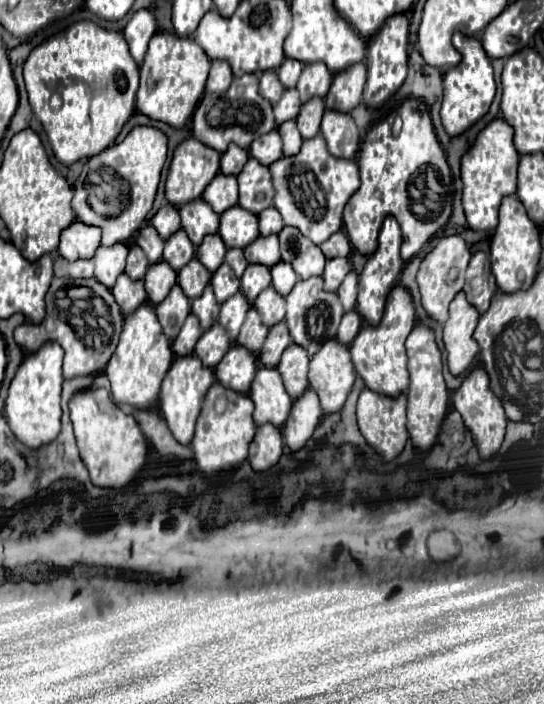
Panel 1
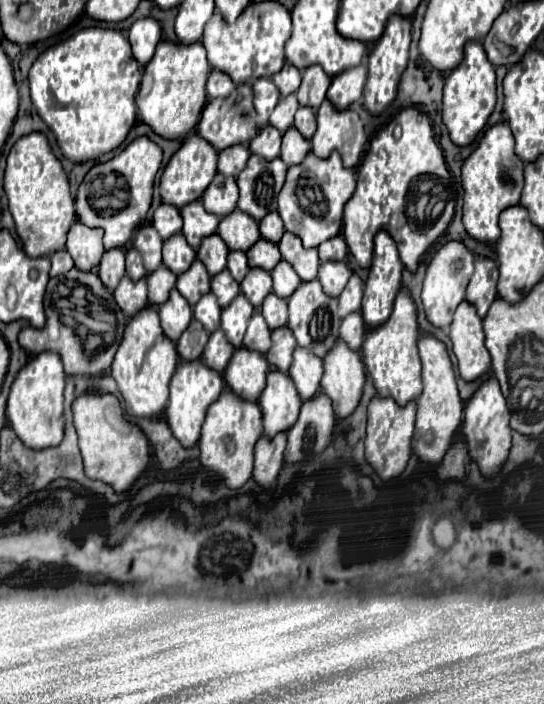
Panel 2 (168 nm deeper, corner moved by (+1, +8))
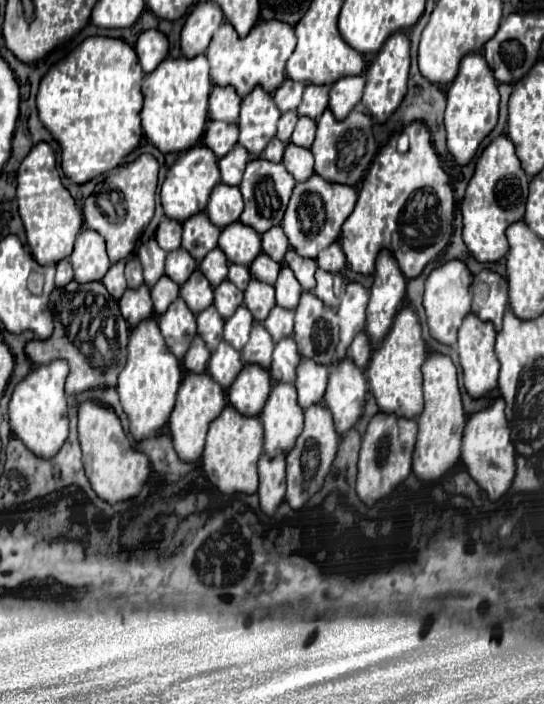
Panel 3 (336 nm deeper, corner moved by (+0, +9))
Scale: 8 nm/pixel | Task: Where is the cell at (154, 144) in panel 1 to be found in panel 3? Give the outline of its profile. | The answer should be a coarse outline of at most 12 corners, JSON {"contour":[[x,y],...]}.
{"contour":[[143,153],[105,177],[125,177],[125,217],[109,221],[95,197],[85,227],[107,241],[111,263],[127,259],[155,211],[159,163]]}

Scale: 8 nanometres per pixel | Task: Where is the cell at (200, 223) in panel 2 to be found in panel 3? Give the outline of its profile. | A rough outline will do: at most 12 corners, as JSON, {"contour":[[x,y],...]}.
{"contour":[[201,211],[183,221],[183,247],[197,261],[221,229]]}

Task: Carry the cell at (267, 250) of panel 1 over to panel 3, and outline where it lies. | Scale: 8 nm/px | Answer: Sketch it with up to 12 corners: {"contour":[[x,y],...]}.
{"contour":[[261,253],[249,265],[251,277],[273,285],[281,265]]}

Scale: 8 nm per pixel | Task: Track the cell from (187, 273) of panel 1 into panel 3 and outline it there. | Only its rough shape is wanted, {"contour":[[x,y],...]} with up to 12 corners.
{"contour":[[199,269],[179,295],[193,313],[213,303],[213,287]]}

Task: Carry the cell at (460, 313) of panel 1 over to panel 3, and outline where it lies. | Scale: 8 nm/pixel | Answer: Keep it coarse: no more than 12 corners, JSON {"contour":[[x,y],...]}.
{"contour":[[469,313],[457,341],[471,397],[497,387],[495,327]]}

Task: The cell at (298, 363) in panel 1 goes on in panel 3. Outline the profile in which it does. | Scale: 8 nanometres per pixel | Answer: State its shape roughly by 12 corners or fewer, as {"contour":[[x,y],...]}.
{"contour":[[313,359],[297,367],[303,409],[321,403],[329,369]]}

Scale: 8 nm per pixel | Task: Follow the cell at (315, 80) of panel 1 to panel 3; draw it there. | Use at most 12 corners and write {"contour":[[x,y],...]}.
{"contour":[[305,85],[299,115],[319,119],[329,103],[329,85]]}

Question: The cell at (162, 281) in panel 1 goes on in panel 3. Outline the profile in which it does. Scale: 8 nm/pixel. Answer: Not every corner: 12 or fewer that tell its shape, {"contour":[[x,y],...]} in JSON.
{"contour":[[167,275],[151,287],[155,313],[179,297],[179,285]]}

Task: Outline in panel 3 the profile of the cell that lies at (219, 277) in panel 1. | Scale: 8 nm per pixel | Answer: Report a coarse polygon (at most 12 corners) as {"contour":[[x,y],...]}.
{"contour":[[227,279],[213,289],[223,319],[243,303],[243,293]]}

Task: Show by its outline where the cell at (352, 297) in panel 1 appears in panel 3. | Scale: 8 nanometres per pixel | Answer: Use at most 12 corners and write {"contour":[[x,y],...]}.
{"contour":[[349,283],[339,315],[337,359],[343,359],[353,335],[365,327],[369,291]]}

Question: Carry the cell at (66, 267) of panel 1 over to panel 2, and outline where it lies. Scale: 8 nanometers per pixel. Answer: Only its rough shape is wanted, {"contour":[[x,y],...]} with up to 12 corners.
{"contour":[[66,250],[52,254],[50,276],[66,274],[74,260]]}

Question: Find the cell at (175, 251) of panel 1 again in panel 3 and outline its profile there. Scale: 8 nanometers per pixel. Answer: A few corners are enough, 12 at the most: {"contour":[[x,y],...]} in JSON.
{"contour":[[183,247],[167,253],[165,273],[183,285],[197,261]]}

